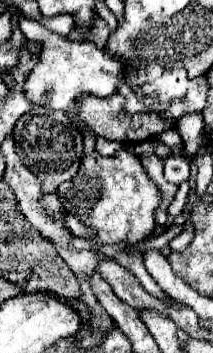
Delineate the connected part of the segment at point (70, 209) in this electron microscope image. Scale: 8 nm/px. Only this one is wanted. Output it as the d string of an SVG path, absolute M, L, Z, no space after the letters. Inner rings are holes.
M120 150L112 156L102 156L98 152L82 156L82 164L78 174L60 184L56 190L62 202L62 214L72 214L80 218L80 222L94 230L98 244L136 244L146 240L156 224L154 224L154 208L158 206L160 192L150 184L146 172L142 172L142 164L138 158L126 150Z

